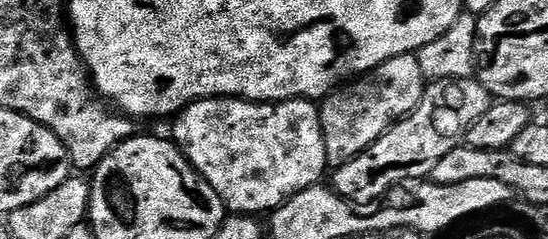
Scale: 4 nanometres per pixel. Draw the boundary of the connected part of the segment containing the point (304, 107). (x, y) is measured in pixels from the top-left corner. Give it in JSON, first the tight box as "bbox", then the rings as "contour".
{"bbox":[172,97,327,215],"contour":[[[205,97],[193,101],[173,118],[172,140],[200,176],[220,195],[234,215],[269,215],[286,200],[327,176],[324,131],[313,100],[297,97],[291,101],[246,101],[242,97]]]}

